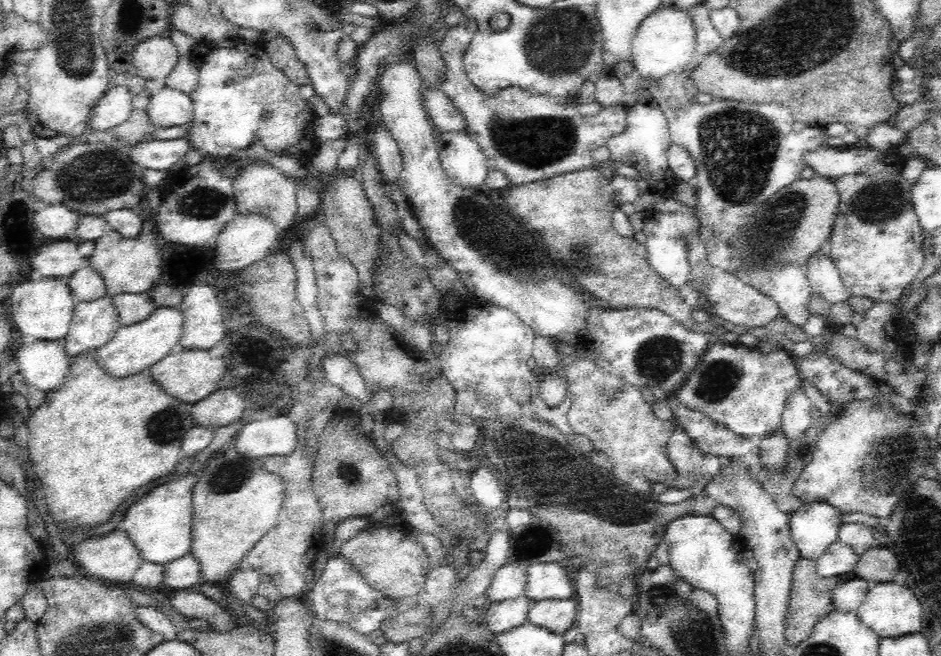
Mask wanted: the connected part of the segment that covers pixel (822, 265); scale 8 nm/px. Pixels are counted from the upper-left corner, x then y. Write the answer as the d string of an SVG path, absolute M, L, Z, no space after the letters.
M816 252L807 260L807 279L811 290L831 305L848 301L851 292L844 286L830 255Z

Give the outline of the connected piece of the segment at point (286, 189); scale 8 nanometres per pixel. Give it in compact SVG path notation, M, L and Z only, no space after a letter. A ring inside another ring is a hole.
M257 161L256 164L244 168L233 178L233 189L237 214L261 214L269 218L279 230L290 228L298 218L296 179L269 163Z

